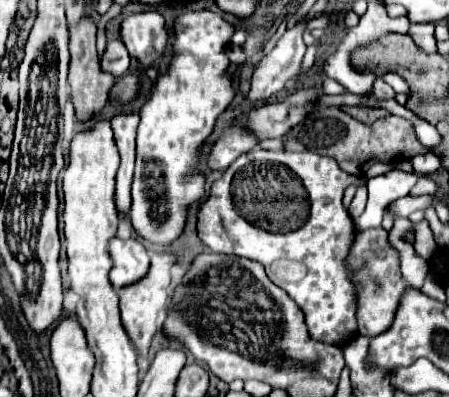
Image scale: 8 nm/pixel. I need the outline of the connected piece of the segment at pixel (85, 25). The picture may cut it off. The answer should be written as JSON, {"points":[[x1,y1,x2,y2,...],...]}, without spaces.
{"points":[[82,16,78,22,74,22,70,26,70,86,72,86,72,104,76,108,78,118,86,120,92,114,96,114,106,98,108,92,114,84,114,78,106,72,100,70,100,60,96,54,96,24,90,16]]}

